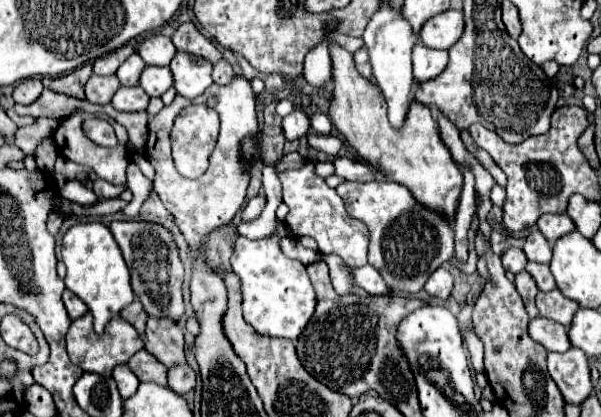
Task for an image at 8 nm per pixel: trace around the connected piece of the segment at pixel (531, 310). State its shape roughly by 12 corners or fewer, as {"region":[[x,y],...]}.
{"region":[[527,271],[515,275],[515,287],[529,317],[537,317],[537,289]]}

